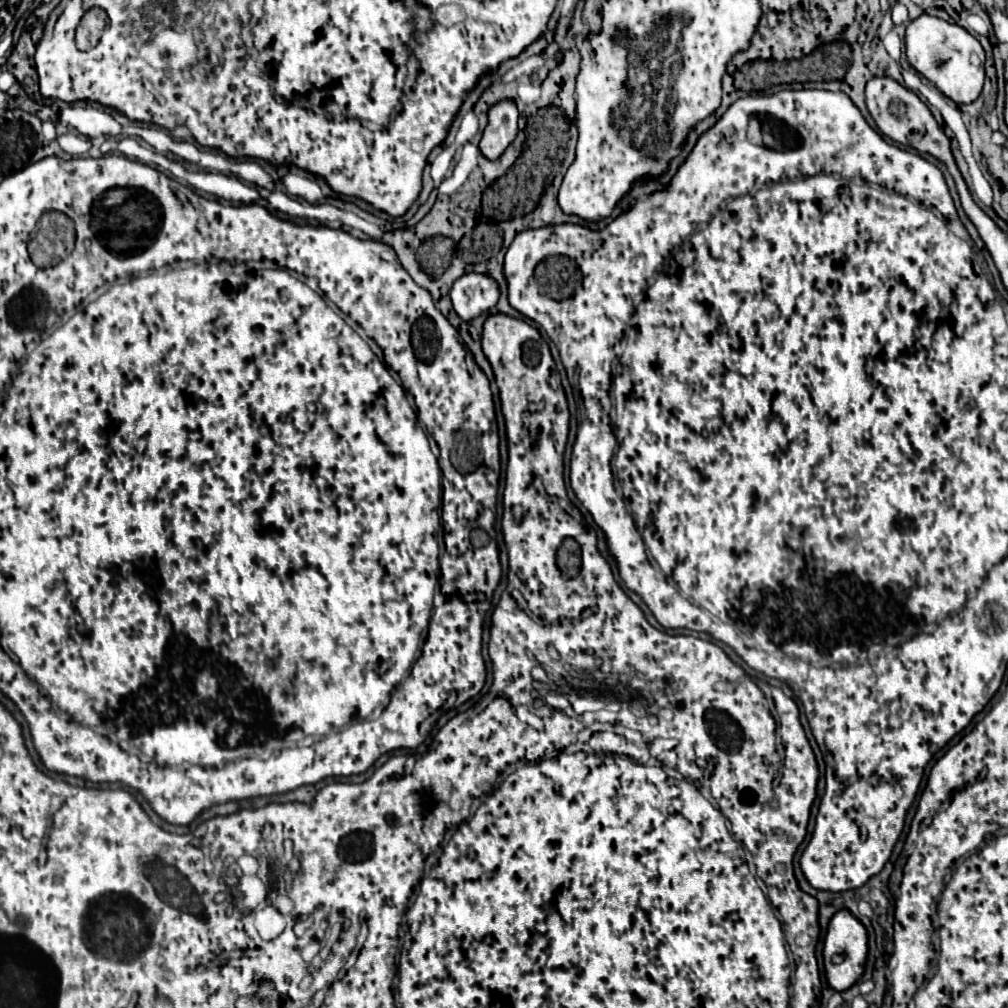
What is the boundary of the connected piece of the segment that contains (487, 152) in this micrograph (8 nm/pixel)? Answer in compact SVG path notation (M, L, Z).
M498 100L488 110L488 126L482 132L480 150L486 158L496 160L518 134L518 108L514 100Z

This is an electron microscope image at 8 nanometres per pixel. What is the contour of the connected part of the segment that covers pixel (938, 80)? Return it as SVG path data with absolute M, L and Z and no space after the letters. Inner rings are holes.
M928 14L918 16L906 28L906 56L912 68L928 78L944 96L958 102L958 86L984 84L984 48L962 26Z

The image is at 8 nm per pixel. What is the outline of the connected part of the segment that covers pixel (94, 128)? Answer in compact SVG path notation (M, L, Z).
M70 104L60 106L60 120L74 126L80 134L84 134L88 138L96 138L96 136L112 132L112 126L116 122L112 118L112 114L108 114L100 108L74 108Z

